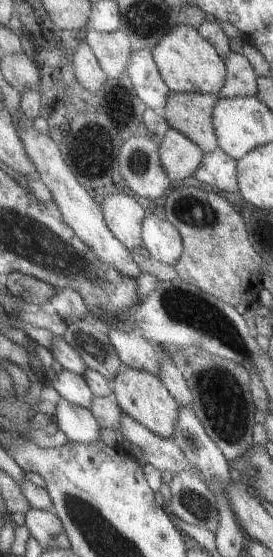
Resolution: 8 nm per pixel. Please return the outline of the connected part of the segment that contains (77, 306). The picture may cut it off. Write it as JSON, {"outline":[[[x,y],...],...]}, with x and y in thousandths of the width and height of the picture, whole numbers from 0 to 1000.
{"outline":[[[201,517],[201,530],[158,549],[176,564],[201,562],[238,573],[238,578],[304,575],[304,566],[330,558],[304,533],[275,519]]]}

